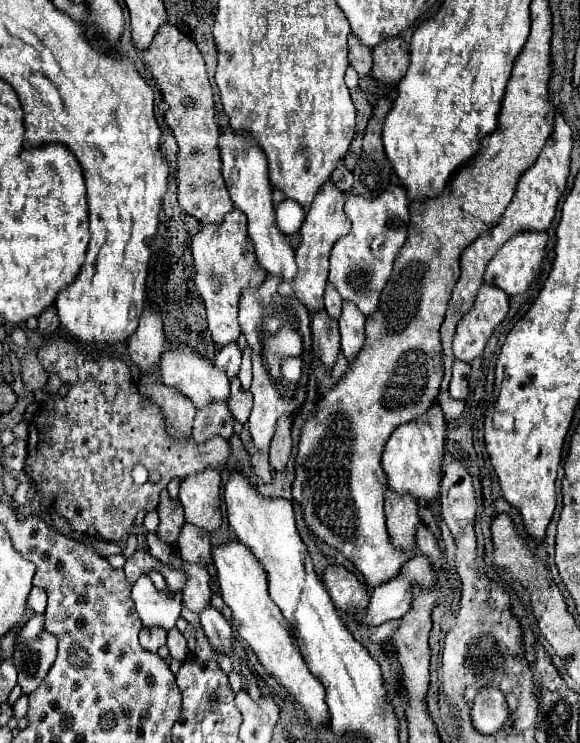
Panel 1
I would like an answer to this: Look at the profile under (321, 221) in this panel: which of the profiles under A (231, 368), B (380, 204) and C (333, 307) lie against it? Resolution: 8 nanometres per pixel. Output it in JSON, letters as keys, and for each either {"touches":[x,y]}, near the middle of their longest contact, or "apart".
{"A":"apart","B":{"touches":[339,238]},"C":{"touches":[323,296]}}

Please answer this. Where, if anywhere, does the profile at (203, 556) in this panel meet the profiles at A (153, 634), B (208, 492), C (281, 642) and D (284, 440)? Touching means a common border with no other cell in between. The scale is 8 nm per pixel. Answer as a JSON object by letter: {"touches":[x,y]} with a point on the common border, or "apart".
{"A":"apart","B":{"touches":[198,527]},"C":{"touches":[212,555]},"D":"apart"}

